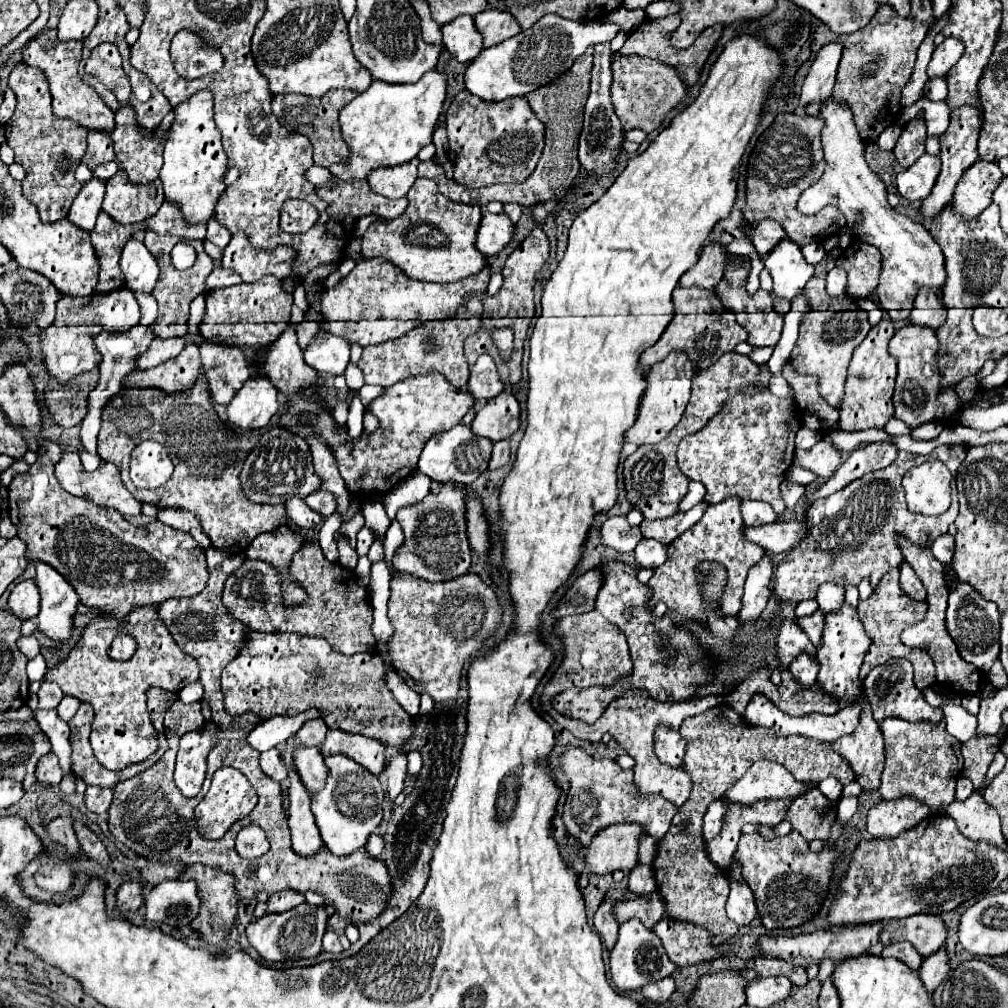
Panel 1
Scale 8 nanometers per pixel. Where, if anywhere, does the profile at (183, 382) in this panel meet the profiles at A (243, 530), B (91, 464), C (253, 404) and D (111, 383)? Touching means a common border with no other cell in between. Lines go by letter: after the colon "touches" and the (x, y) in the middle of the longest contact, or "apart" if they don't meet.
A: touches (164, 390)
B: apart
C: apart
D: touches (124, 377)

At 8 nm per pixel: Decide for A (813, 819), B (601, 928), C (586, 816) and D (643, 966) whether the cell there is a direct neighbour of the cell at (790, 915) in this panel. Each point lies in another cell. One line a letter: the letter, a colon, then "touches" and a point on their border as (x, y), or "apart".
A: touches (801, 835)
B: apart
C: apart
D: apart

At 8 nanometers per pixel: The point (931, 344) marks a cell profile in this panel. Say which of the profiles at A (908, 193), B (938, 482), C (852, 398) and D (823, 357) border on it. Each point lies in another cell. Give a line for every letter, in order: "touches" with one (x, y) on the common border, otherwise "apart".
A: apart
B: apart
C: touches (896, 372)
D: apart

